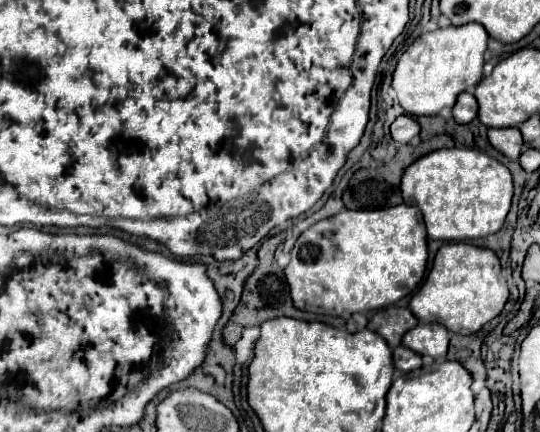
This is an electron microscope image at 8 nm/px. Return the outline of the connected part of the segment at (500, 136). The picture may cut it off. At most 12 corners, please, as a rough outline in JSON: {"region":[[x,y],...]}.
{"region":[[518,127],[488,129],[488,139],[508,159],[518,161]]}

